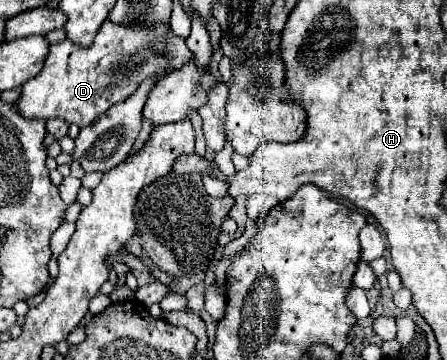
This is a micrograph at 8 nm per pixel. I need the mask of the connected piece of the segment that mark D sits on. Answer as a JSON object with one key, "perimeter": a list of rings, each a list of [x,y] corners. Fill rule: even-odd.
{"perimeter":[[[106,20],[88,48],[70,40],[52,44],[42,72],[22,86],[22,96],[16,106],[26,118],[62,118],[82,128],[102,116],[110,106],[130,98],[146,78],[160,80],[170,70],[182,68],[190,58],[194,54],[186,46],[186,38],[174,36],[170,24],[138,26]]]}

